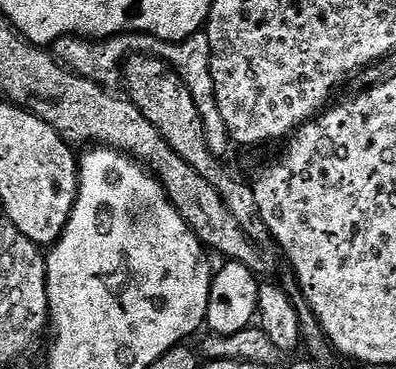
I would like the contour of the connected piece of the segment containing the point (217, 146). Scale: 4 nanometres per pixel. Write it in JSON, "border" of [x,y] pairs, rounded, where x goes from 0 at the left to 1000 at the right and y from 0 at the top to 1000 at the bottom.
{"border":[[[515,81],[492,87],[457,117],[424,117],[389,95],[285,95],[278,106],[207,106],[202,95],[164,95],[129,119],[131,149],[169,190],[199,209],[220,209],[220,220],[240,220],[268,241],[293,238],[293,225],[298,233],[308,222],[311,173],[321,152],[343,138],[384,144],[447,190],[472,241],[482,241],[482,252],[497,263],[497,293],[513,317],[523,393],[533,393],[533,415],[561,425],[576,423],[583,379],[573,339],[563,339],[563,317],[553,309],[543,220],[533,220],[533,111]]]}

